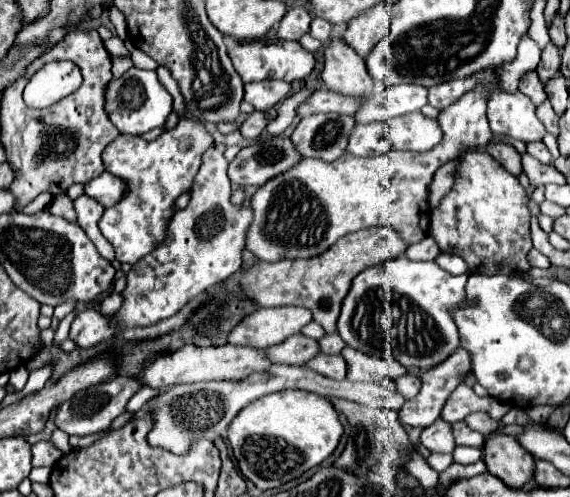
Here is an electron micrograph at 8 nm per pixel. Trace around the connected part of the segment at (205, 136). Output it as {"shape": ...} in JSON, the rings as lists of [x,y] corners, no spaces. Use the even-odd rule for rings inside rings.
{"shape":[[[187,115],[181,117],[179,125],[175,129],[165,131],[159,139],[155,141],[145,141],[143,137],[133,137],[133,135],[119,135],[115,141],[111,141],[105,151],[103,151],[103,165],[105,171],[109,171],[111,175],[119,177],[125,181],[127,189],[125,195],[121,197],[119,203],[115,203],[113,207],[107,207],[103,217],[99,219],[99,229],[103,233],[103,237],[113,245],[115,251],[115,259],[119,263],[129,263],[133,265],[137,259],[149,255],[157,245],[161,245],[167,237],[167,225],[175,213],[175,199],[189,191],[193,185],[193,177],[199,171],[201,165],[201,157],[205,153],[205,149],[213,145],[213,135],[205,129],[205,123],[189,119]]]}

